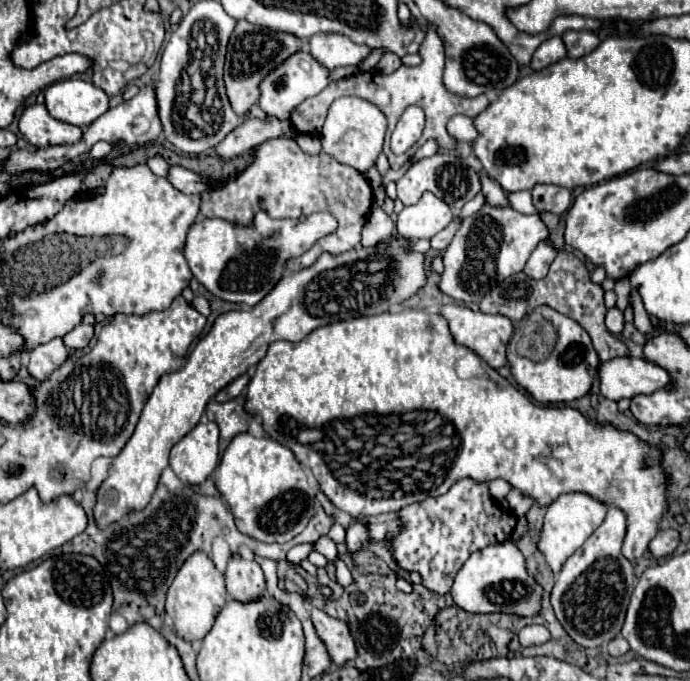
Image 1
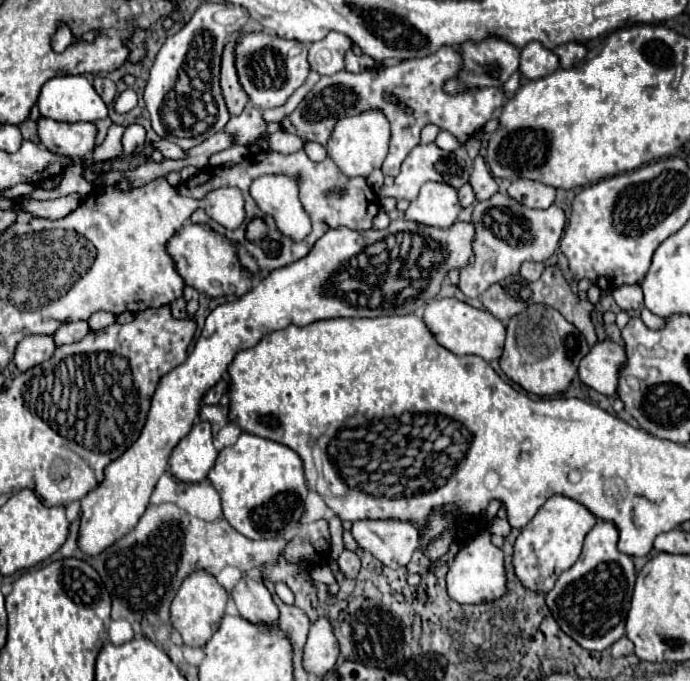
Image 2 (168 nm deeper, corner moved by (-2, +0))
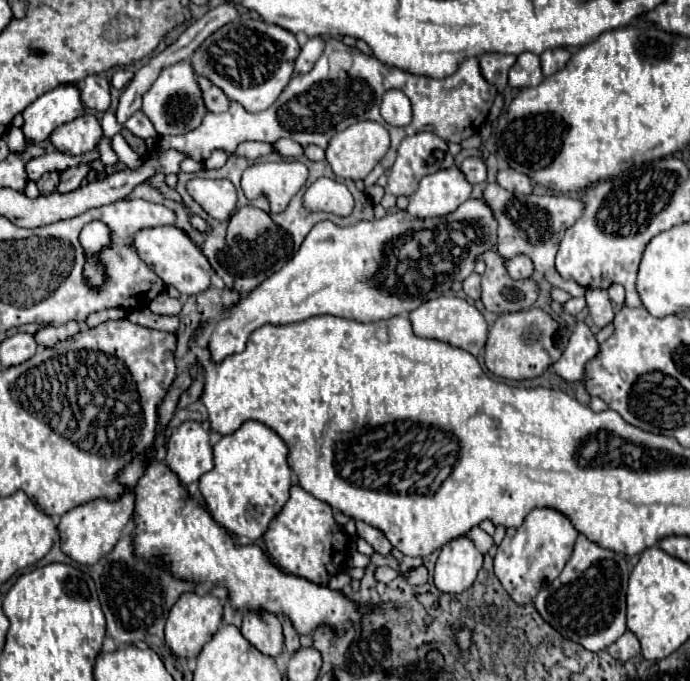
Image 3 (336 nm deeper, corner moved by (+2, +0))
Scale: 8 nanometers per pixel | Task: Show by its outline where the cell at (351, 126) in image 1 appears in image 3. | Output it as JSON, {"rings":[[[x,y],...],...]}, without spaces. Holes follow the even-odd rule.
{"rings":[[[359,121],[359,123],[349,125],[341,133],[337,133],[329,141],[329,147],[325,153],[327,153],[327,161],[331,163],[337,177],[357,181],[357,179],[365,179],[373,171],[373,167],[383,159],[387,149],[389,149],[387,129],[377,121]]]}

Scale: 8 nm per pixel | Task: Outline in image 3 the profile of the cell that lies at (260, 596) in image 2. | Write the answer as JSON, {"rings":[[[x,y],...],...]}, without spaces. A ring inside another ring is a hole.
{"rings":[[[257,609],[257,611],[247,611],[243,615],[243,625],[241,633],[247,637],[251,645],[255,645],[261,653],[277,657],[283,649],[283,633],[281,633],[281,623],[277,615]]]}

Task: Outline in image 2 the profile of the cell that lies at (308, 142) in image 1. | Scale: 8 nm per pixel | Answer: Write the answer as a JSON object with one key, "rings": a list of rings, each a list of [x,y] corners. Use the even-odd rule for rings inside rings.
{"rings":[[[306,142],[305,153],[311,161],[323,161],[327,157],[327,151],[323,145],[319,145],[317,142]]]}

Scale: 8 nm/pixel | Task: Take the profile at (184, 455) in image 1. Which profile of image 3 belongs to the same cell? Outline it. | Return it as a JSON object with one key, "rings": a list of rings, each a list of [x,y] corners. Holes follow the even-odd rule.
{"rings":[[[185,421],[167,441],[167,465],[183,485],[213,469],[209,433],[199,421]]]}

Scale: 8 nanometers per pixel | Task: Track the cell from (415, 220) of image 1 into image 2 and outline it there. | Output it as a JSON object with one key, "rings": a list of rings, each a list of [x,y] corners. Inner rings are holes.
{"rings":[[[427,181],[423,183],[419,197],[405,211],[405,219],[447,229],[449,225],[455,223],[459,211],[461,211],[461,205],[459,205],[455,187],[447,183]]]}

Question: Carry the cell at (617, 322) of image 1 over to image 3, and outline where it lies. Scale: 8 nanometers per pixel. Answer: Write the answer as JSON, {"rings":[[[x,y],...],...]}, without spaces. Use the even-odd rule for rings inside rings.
{"rings":[[[589,289],[585,297],[587,297],[589,315],[597,327],[605,327],[609,321],[613,321],[613,307],[607,290]]]}

